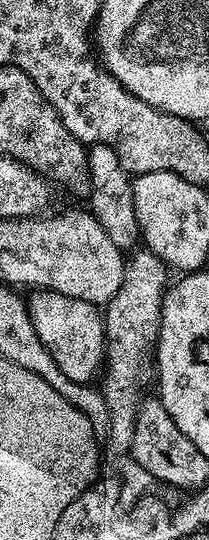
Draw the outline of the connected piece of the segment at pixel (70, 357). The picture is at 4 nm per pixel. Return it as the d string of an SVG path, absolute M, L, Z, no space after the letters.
M37 290L28 297L30 320L40 342L55 358L59 369L80 384L90 383L102 371L105 362L105 317L102 309L91 302L71 298L67 294Z

